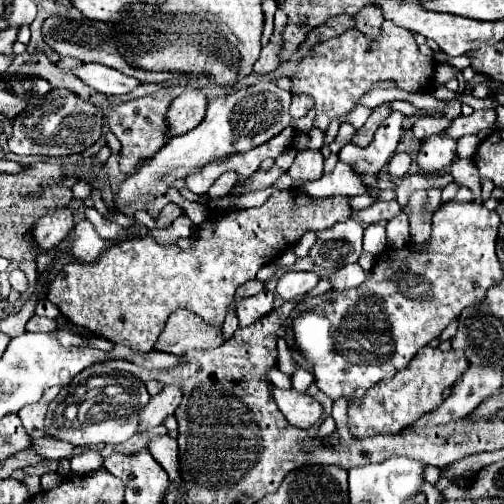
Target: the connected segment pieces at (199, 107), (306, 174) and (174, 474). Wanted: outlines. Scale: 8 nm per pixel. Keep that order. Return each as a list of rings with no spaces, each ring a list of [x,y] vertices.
[[[185,89],[169,107],[167,121],[169,121],[169,133],[171,135],[183,135],[191,129],[195,129],[207,109],[207,97],[201,89]]]
[[[303,149],[297,151],[293,165],[287,171],[293,179],[313,181],[319,179],[323,173],[323,155],[319,149]]]
[[[155,435],[149,441],[149,453],[153,459],[167,471],[173,481],[179,481],[179,463],[177,463],[177,441],[169,435]]]

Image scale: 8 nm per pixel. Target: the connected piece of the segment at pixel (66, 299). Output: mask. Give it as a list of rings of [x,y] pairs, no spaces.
[[[275,189],[273,195],[271,195],[261,207],[253,207],[253,209],[233,209],[233,211],[209,211],[209,217],[205,219],[205,223],[201,223],[201,225],[193,231],[193,235],[191,235],[191,247],[189,247],[189,249],[181,249],[181,247],[175,247],[175,245],[161,245],[147,229],[143,229],[145,235],[131,235],[131,237],[127,237],[127,239],[123,239],[123,241],[111,243],[111,245],[99,255],[99,261],[93,261],[91,265],[79,265],[79,261],[69,261],[69,263],[65,263],[65,265],[63,265],[63,271],[59,271],[57,277],[51,281],[49,291],[47,291],[47,299],[49,299],[73,325],[85,327],[85,329],[89,329],[91,333],[97,333],[97,335],[109,339],[109,341],[115,343],[115,345],[127,345],[127,347],[131,347],[131,349],[135,349],[135,351],[145,351],[145,353],[149,353],[149,351],[155,347],[155,341],[157,341],[159,333],[163,331],[167,317],[169,317],[175,309],[179,309],[179,307],[185,307],[185,309],[197,313],[199,317],[203,317],[203,319],[205,319],[207,323],[211,323],[211,325],[221,325],[223,319],[225,319],[225,315],[227,315],[229,303],[233,301],[233,295],[235,295],[237,287],[241,287],[243,283],[255,279],[257,271],[259,271],[263,265],[275,261],[283,251],[291,249],[307,231],[321,231],[321,229],[327,229],[327,227],[331,227],[331,225],[335,225],[335,223],[347,221],[347,219],[351,217],[351,211],[353,211],[351,205],[349,205],[349,199],[351,199],[351,197],[347,197],[347,195],[311,197],[311,195],[307,195],[305,191],[301,191],[301,189],[297,189],[297,193],[295,193],[293,189]]]

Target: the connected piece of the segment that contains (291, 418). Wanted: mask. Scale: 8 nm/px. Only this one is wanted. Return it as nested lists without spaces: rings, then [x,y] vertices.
[[[271,387],[271,395],[273,395],[279,411],[295,427],[309,429],[323,417],[323,407],[319,405],[319,401],[305,393],[299,393],[295,389]]]

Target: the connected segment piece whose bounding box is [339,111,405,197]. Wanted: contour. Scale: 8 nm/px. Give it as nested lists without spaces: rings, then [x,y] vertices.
[[[391,111],[391,115],[379,125],[377,137],[371,141],[367,149],[359,149],[357,145],[349,143],[339,151],[341,161],[345,161],[347,165],[353,165],[365,175],[363,183],[369,187],[371,197],[377,197],[379,193],[379,189],[375,187],[375,177],[383,169],[385,161],[393,157],[401,137],[403,121],[405,121],[405,115],[401,111]]]

